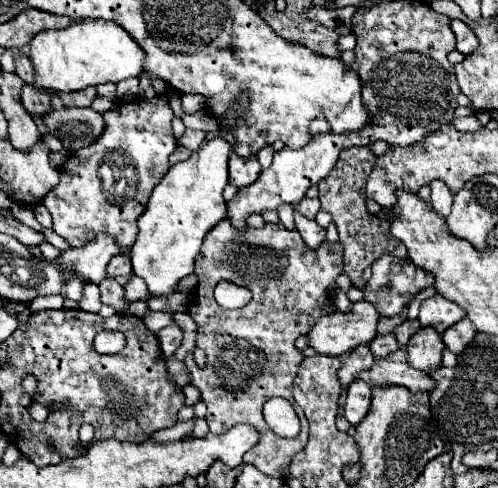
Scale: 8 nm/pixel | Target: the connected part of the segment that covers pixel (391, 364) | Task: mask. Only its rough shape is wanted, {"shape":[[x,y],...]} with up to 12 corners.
{"shape":[[407,351],[375,359],[357,379],[371,387],[431,391],[433,379],[407,363]]}

